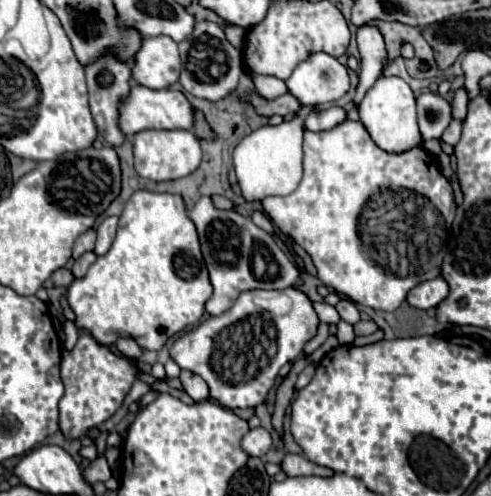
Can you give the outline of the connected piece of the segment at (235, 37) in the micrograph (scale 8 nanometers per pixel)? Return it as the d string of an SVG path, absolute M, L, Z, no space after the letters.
M226 26L226 28L224 28L224 34L226 34L226 38L228 38L228 42L230 42L232 46L236 46L236 48L242 50L242 38L244 38L244 34L246 34L244 28L240 28L240 26Z

